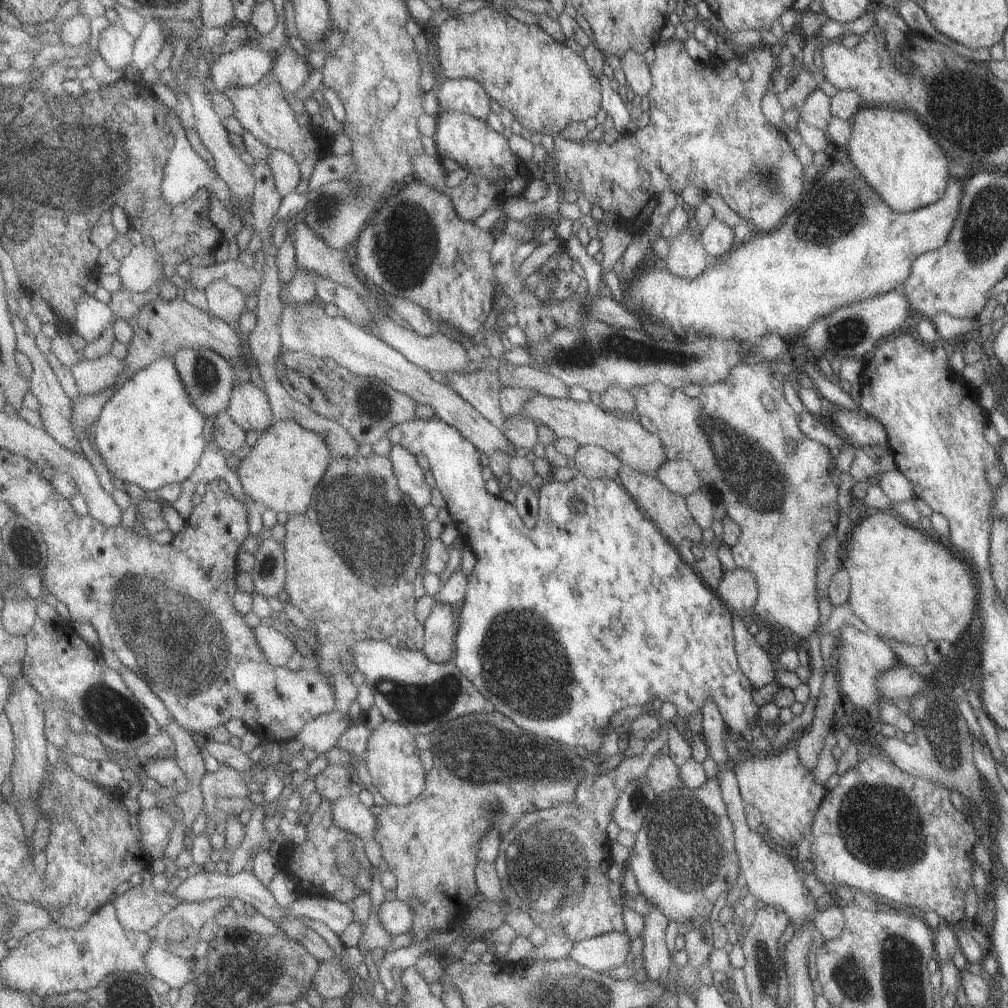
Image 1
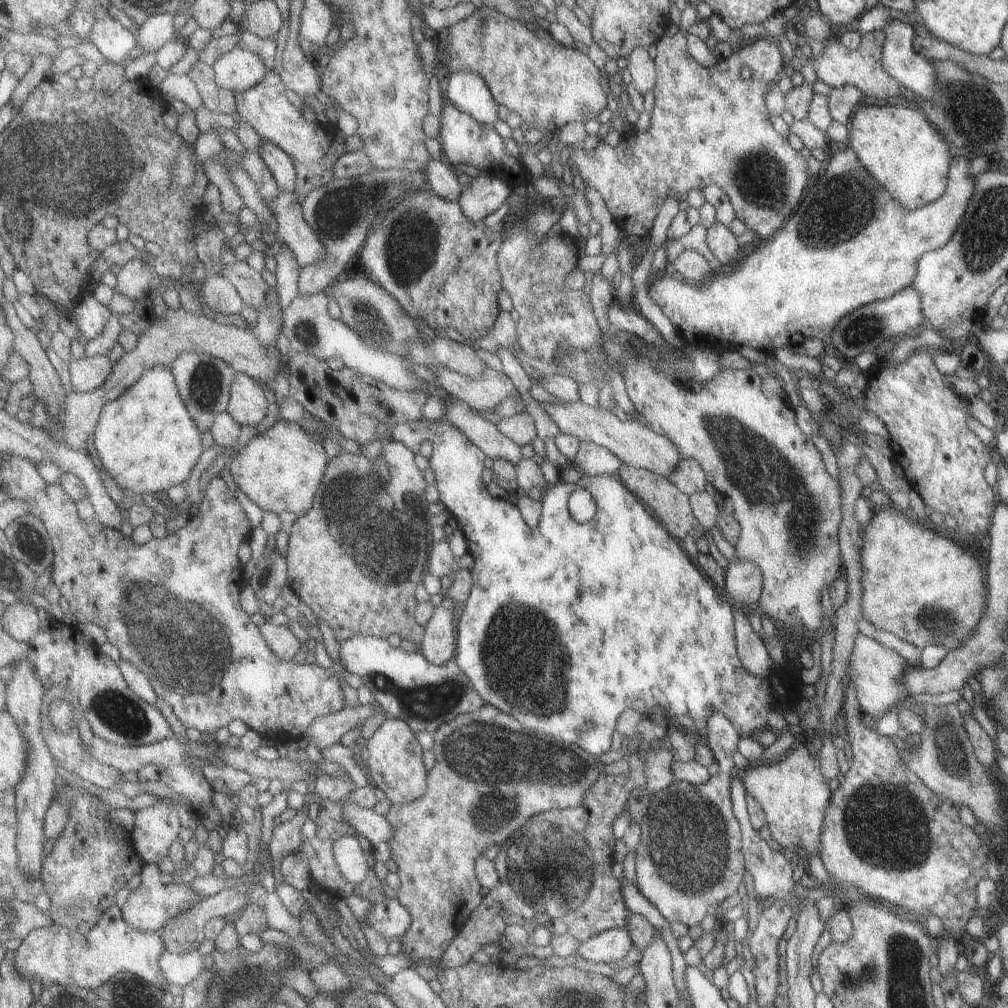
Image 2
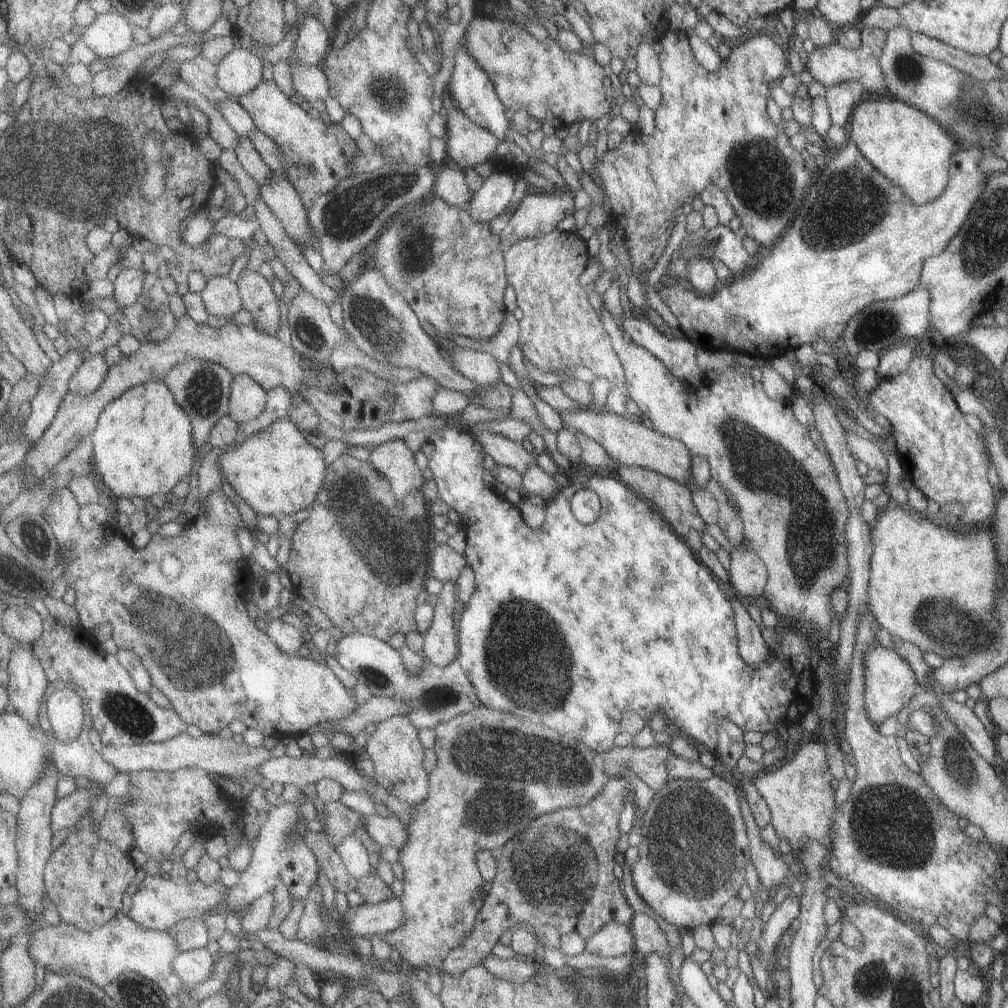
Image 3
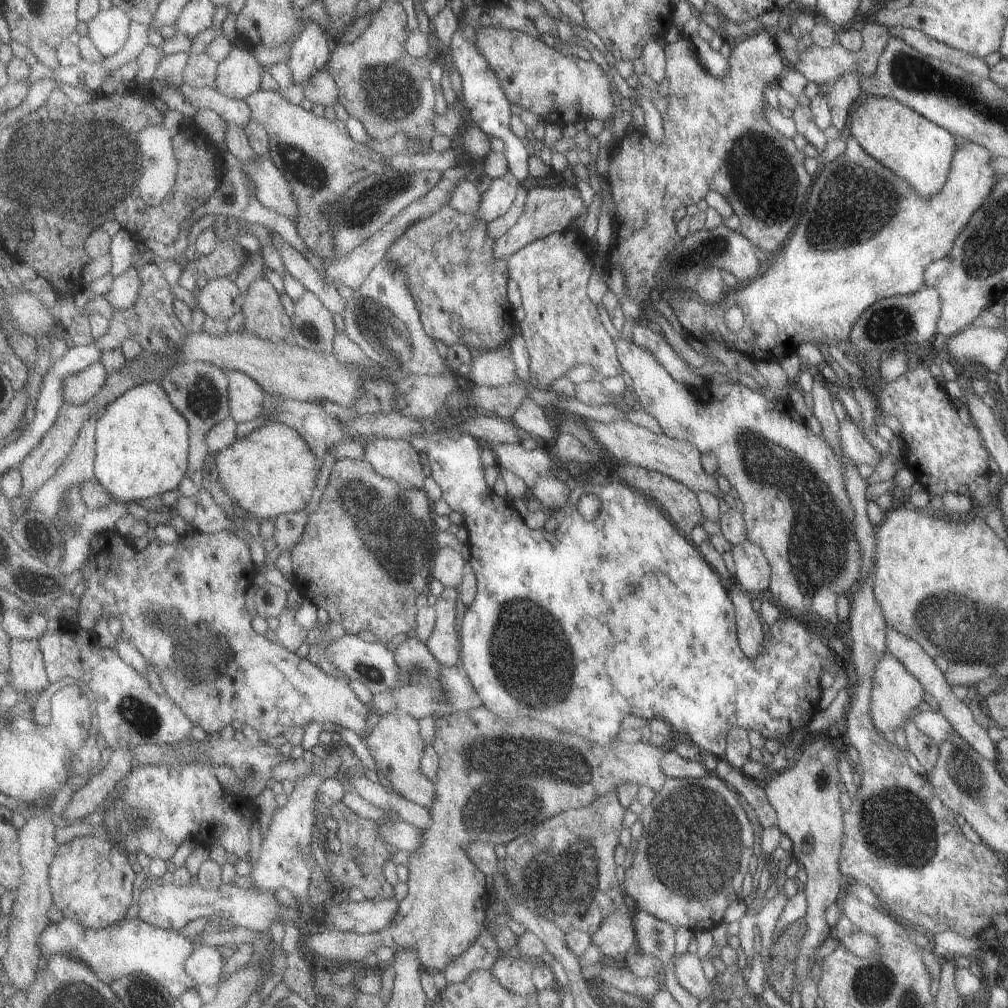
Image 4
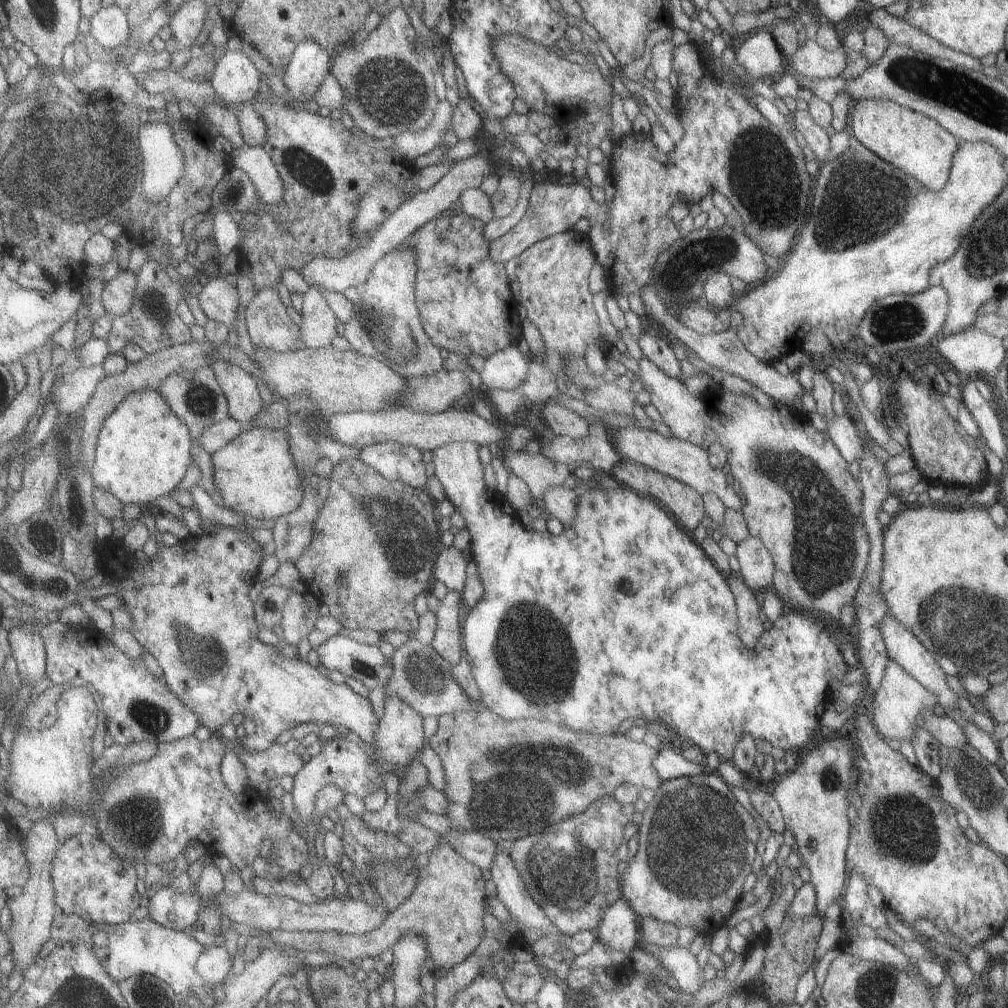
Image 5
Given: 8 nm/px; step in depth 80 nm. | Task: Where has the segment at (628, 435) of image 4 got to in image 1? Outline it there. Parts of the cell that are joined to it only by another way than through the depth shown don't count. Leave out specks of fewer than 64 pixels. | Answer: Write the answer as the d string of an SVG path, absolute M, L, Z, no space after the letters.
M538 393L525 401L519 415L534 420L537 424L547 425L559 437L571 437L582 445L599 445L616 454L625 465L636 471L653 475L666 462L666 450L658 436L647 432L637 421L629 415L621 415L607 410L604 406L593 402L575 401L572 399L558 399Z

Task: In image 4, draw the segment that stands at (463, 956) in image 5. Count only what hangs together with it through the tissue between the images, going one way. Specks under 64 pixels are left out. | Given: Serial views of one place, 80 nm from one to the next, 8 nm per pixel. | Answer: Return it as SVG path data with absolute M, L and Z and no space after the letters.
M485 705L469 709L468 711L459 711L451 713L450 715L443 715L435 720L435 726L435 734L431 744L438 750L440 756L439 776L436 777L434 782L436 791L438 792L438 798L434 806L429 809L432 814L433 822L427 828L421 829L424 834L424 843L419 850L416 850L409 856L407 862L407 866L409 866L410 870L407 880L408 887L410 888L409 894L400 902L399 910L395 915L394 921L389 923L384 929L377 930L376 933L362 935L333 929L311 930L308 935L303 935L300 940L301 946L303 945L307 948L309 955L317 954L317 956L329 958L329 960L339 965L349 962L359 965L359 963L365 961L365 958L367 958L371 952L374 954L375 950L379 950L381 947L389 947L395 950L411 947L418 952L425 971L434 973L439 970L444 970L444 968L449 967L455 959L465 955L472 945L483 936L483 932L485 932L485 917L487 916L486 912L489 908L490 898L490 893L487 891L487 888L485 888L488 878L481 869L478 869L473 864L473 861L468 855L467 847L468 844L471 844L471 841L483 841L494 844L495 846L497 846L497 844L507 845L516 838L525 835L525 832L529 833L529 830L535 828L537 824L541 824L541 822L545 822L547 819L561 815L562 812L589 806L589 804L594 803L595 800L601 798L601 796L615 791L623 783L635 783L639 788L651 788L651 790L656 793L666 780L666 776L663 776L658 763L659 759L665 754L665 750L641 741L629 743L617 737L607 744L597 744L587 740L584 736L573 736L573 734L569 734L569 732L563 732L563 730L551 726L551 724L541 724L541 722L537 722L537 720L533 720L533 718L531 718L531 720L503 720L501 716L497 716Z

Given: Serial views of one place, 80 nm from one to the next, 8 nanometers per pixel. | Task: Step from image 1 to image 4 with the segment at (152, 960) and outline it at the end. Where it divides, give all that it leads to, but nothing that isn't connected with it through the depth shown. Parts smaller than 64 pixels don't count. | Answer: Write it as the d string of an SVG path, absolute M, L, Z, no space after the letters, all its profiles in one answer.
M199 945L187 959L186 971L196 980L197 985L218 986L227 957L226 949Z

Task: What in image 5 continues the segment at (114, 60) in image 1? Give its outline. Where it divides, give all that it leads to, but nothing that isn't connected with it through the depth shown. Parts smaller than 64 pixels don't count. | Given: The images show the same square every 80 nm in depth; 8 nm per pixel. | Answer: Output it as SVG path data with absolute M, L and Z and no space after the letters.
M117 4L104 6L91 18L91 34L109 50L127 41L132 27L126 10Z

